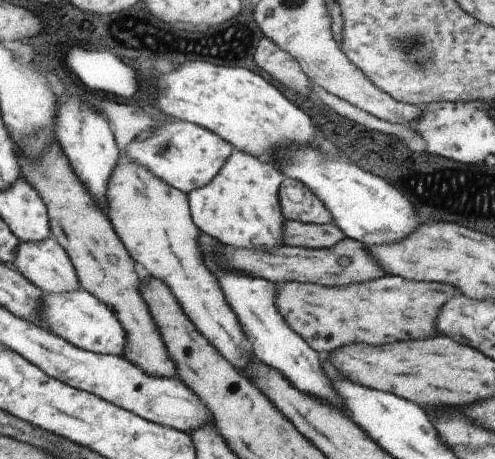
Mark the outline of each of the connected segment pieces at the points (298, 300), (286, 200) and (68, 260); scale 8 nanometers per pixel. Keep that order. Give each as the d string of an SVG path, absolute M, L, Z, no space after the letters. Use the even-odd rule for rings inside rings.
M385 275L383 278L377 278L377 280L369 280L369 282L360 282L355 284L348 284L347 286L334 286L329 287L328 285L316 285L311 283L300 283L300 282L287 282L287 284L277 285L277 308L281 308L281 314L284 316L285 320L292 325L292 328L300 333L301 336L307 341L309 348L313 348L315 352L329 352L337 346L347 346L347 344L359 344L359 342L365 342L365 344L391 344L395 340L415 340L415 338L427 338L427 336L433 336L433 330L437 332L437 328L433 328L433 320L437 318L439 310L445 300L449 298L455 298L455 296L461 296L461 292L457 290L454 286L445 283L438 283L435 281L413 281L407 280L398 276ZM311 316L317 318L317 322L311 320Z
M286 177L280 188L280 200L288 221L324 225L332 220L319 198L301 180Z
M53 235L41 242L21 243L21 246L15 250L15 267L27 280L40 286L46 293L61 294L61 292L77 292L82 289L72 257L65 252L64 245Z

